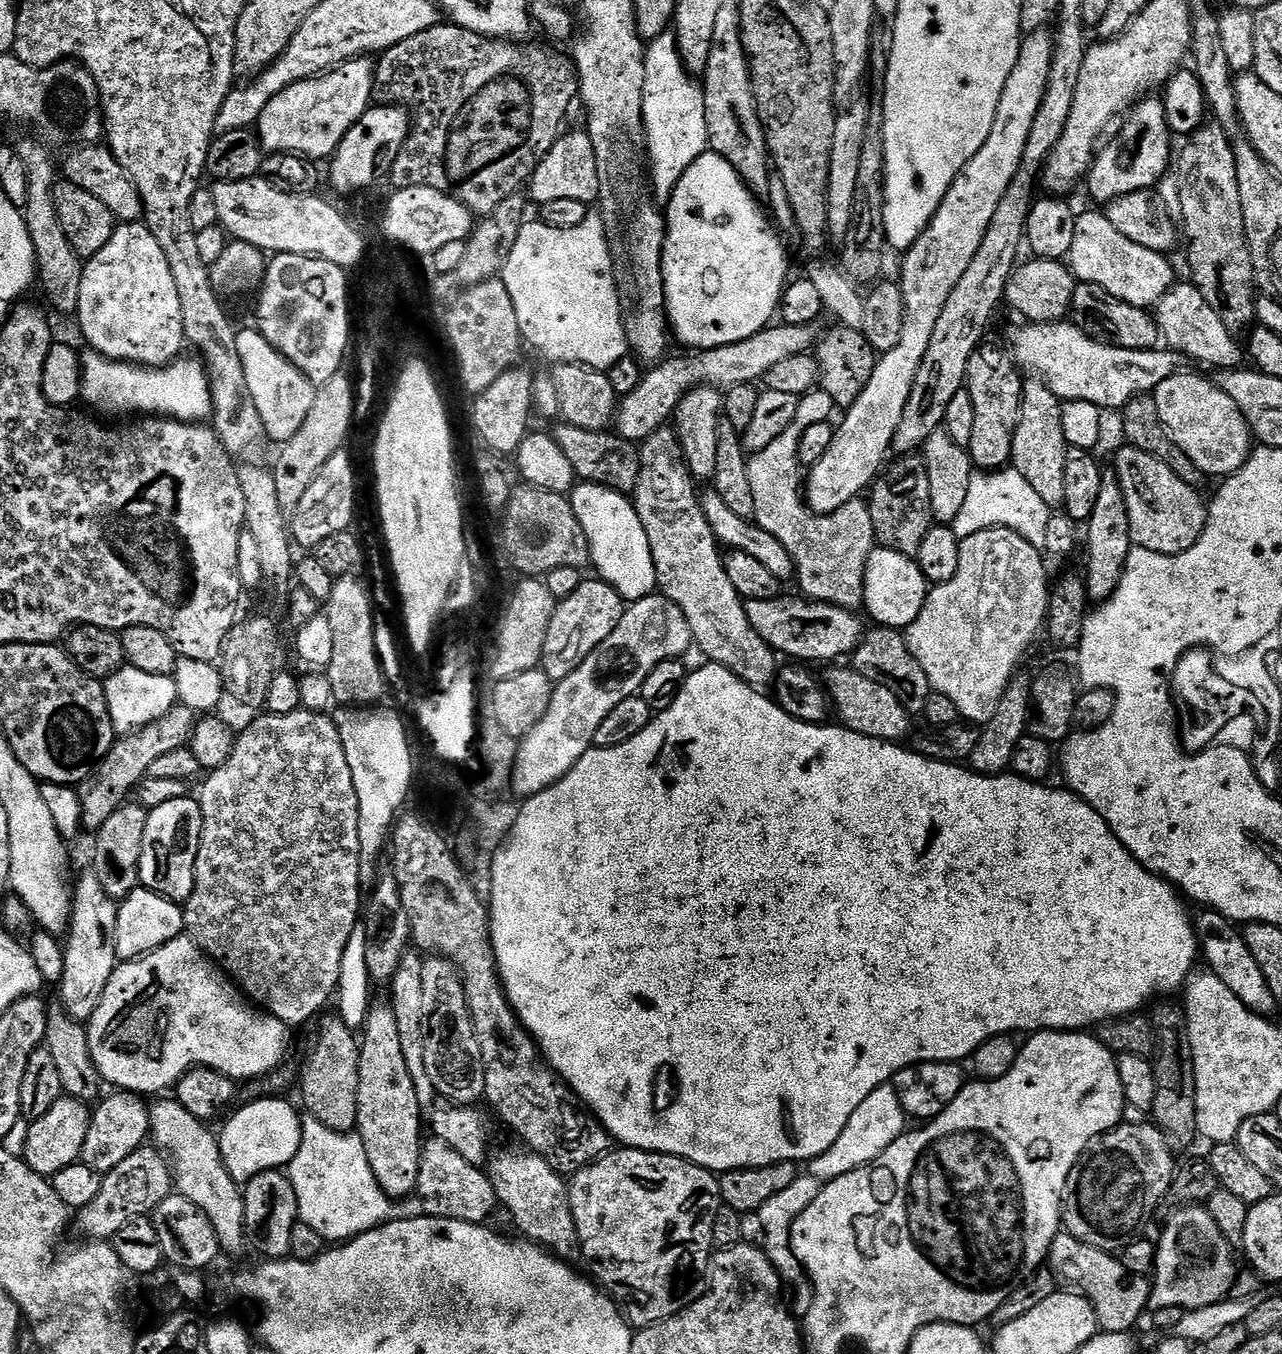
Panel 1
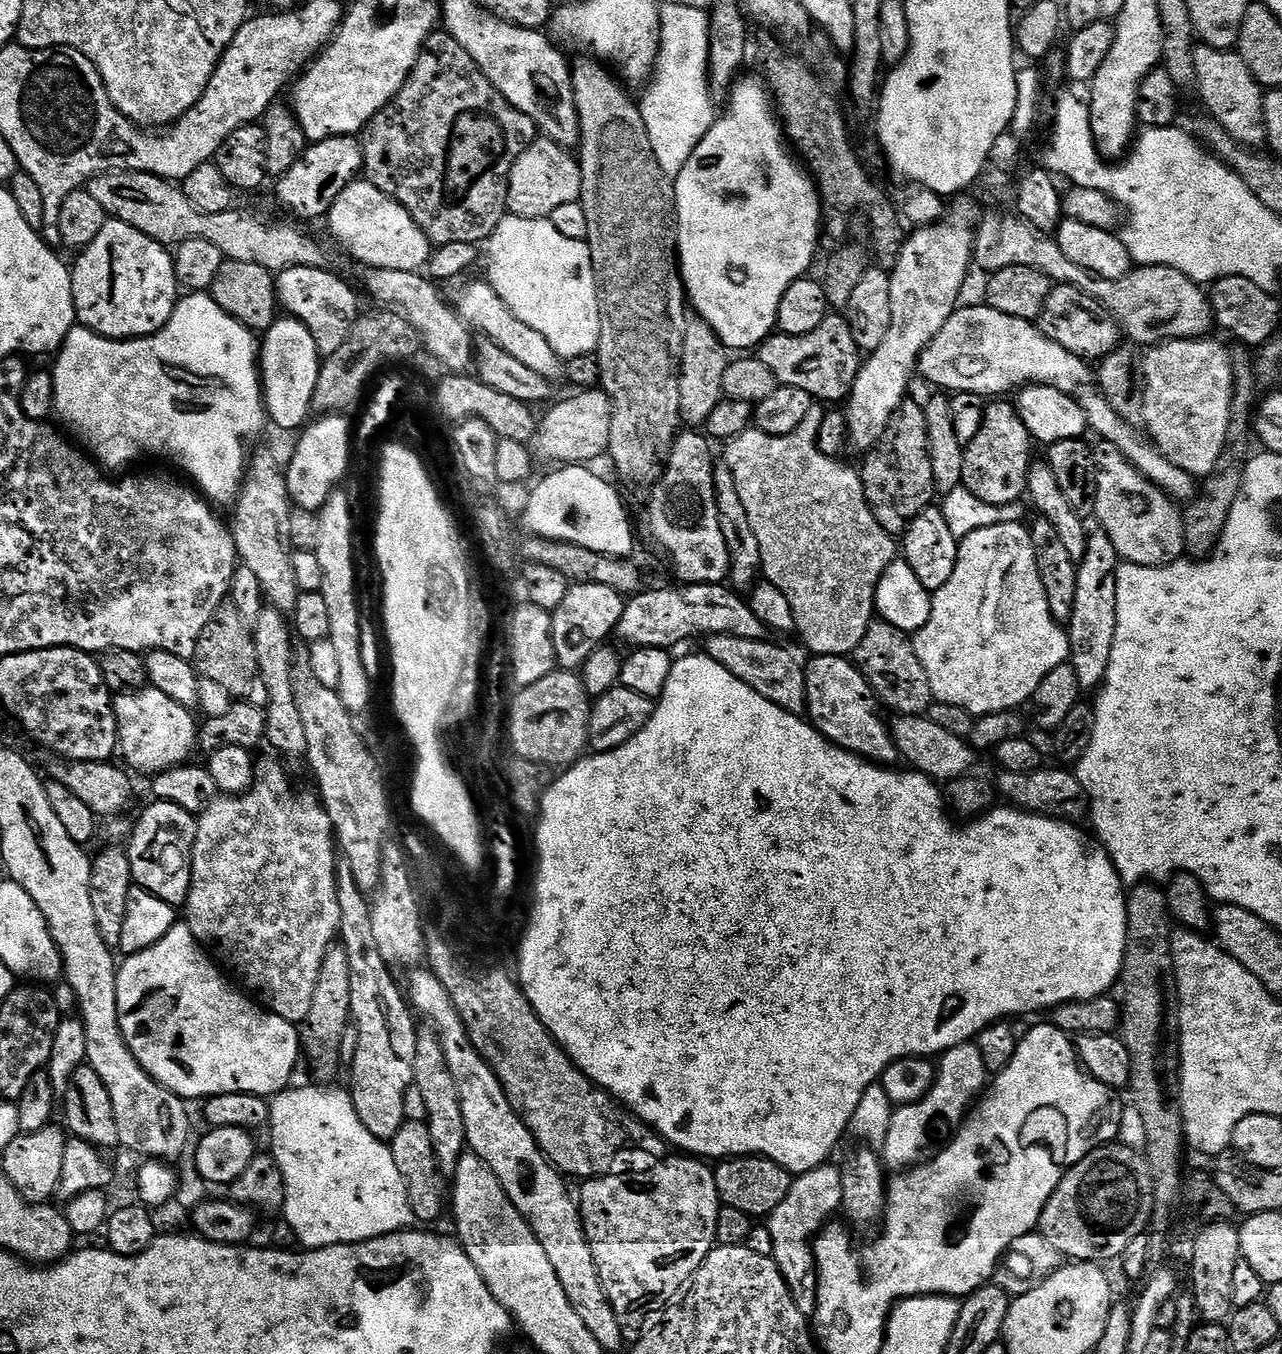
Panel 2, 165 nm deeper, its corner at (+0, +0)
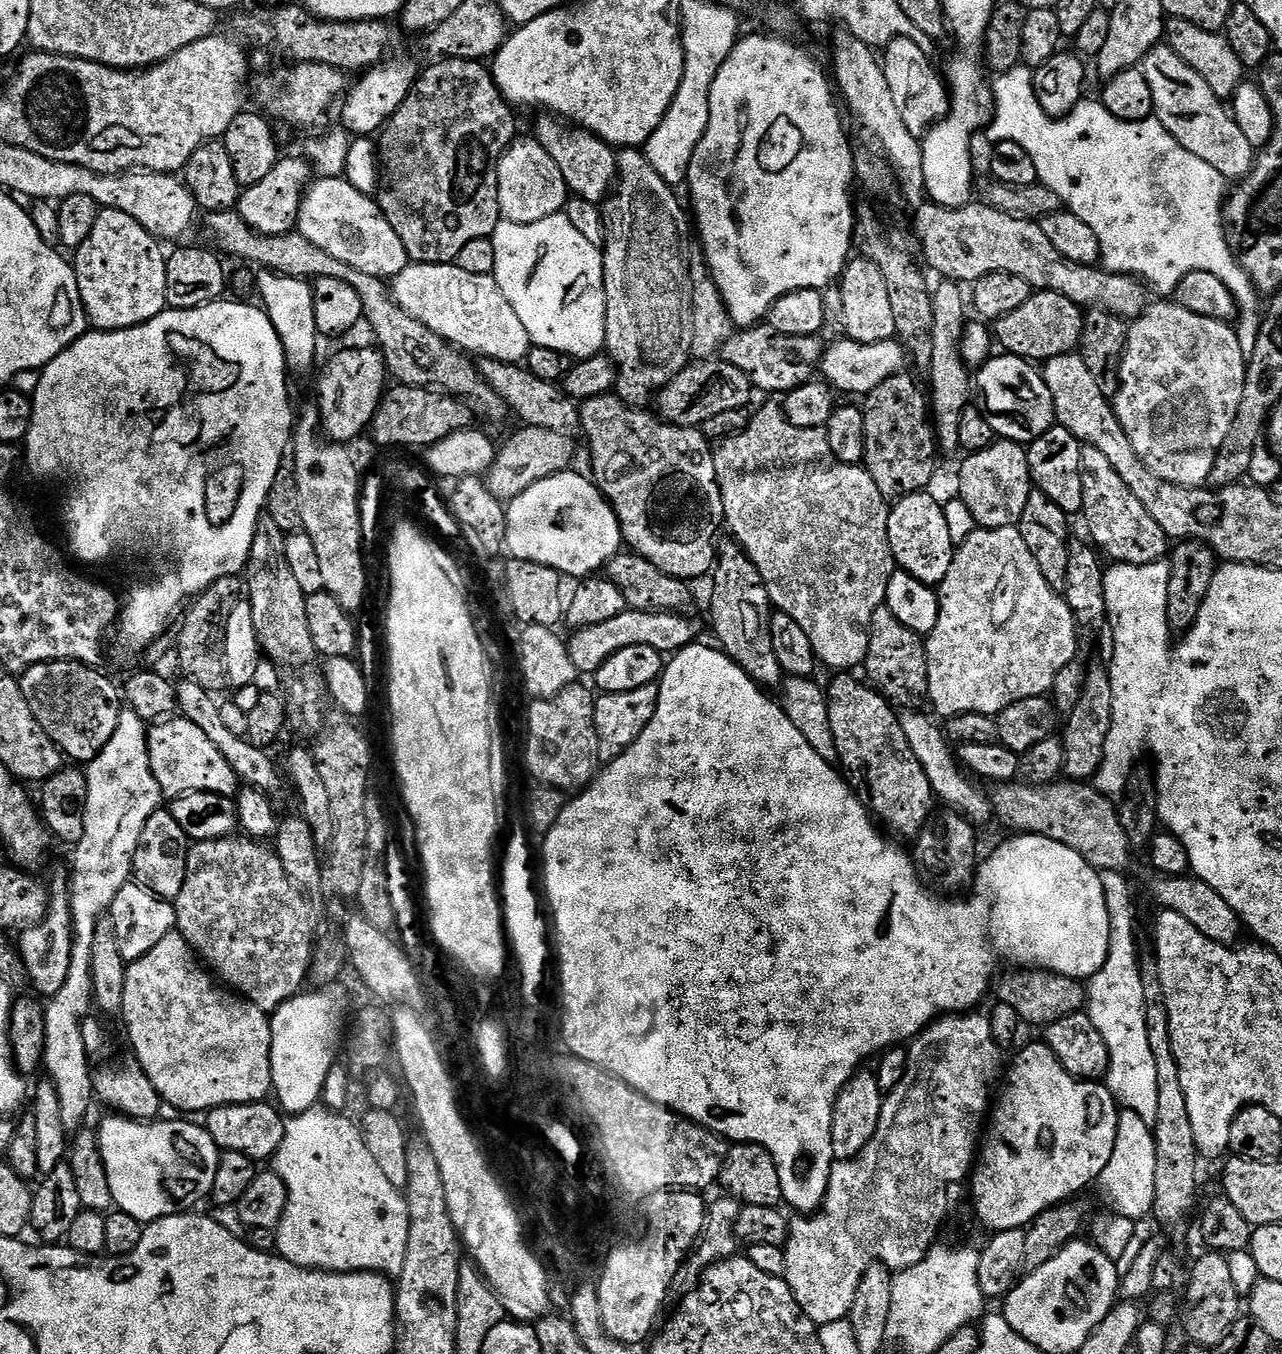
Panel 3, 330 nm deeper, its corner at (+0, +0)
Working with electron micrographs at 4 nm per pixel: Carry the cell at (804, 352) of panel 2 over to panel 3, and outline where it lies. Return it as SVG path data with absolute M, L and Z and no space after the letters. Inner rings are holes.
M753 326L733 331L730 339L721 346L718 356L730 366L742 370L742 374L750 378L753 389L787 394L813 379L814 365L823 357L826 347L825 341L820 339L819 335L787 336L767 326Z

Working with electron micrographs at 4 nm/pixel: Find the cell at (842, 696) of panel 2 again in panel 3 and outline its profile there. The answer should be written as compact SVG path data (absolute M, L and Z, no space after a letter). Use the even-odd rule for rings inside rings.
M852 674L833 676L836 677L832 685L827 685L826 693L830 728L837 744L839 763L844 764L843 771L862 793L869 813L877 821L885 820L887 831L893 837L919 836L924 823L933 815L934 797L930 782L900 729L897 709L863 679L855 680Z

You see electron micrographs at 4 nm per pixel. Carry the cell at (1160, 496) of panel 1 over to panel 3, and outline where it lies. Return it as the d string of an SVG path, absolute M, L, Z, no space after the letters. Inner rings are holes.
M1084 444L1080 453L1082 454L1080 469L1084 487L1082 519L1088 523L1088 532L1092 535L1091 543L1105 557L1108 555L1109 561L1118 564L1149 564L1155 560L1165 559L1170 552L1168 535L1158 526L1158 522L1154 522L1154 518L1150 518L1146 506L1142 506L1142 502L1138 502L1138 498L1134 498L1134 494L1128 489L1126 482L1122 482L1122 478L1118 478L1118 470L1114 470L1114 466L1110 466L1110 458L1106 458L1106 454L1102 454L1102 450L1098 450L1093 444Z

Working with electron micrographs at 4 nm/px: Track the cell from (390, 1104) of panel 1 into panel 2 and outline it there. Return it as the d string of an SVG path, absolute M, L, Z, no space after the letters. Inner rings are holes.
M343 860L336 865L336 889L340 914L338 940L346 950L346 959L350 962L351 1023L358 1032L357 1053L350 1067L350 1095L362 1126L366 1126L366 1130L370 1130L374 1138L391 1142L394 1134L398 1134L398 1130L406 1122L404 1095L414 1084L417 1017L401 985L400 988L396 985L396 980L392 977L393 969L378 951L374 939L371 903L357 886L350 864Z

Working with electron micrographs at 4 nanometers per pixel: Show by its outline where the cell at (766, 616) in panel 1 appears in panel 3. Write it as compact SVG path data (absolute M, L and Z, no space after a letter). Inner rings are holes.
M626 610L618 614L618 618L598 622L598 626L577 628L571 633L572 637L566 640L570 662L576 667L577 673L595 674L598 666L602 666L610 654L618 654L618 650L626 650L626 646L654 646L654 650L661 654L675 654L697 639L696 624L690 617L678 612Z

